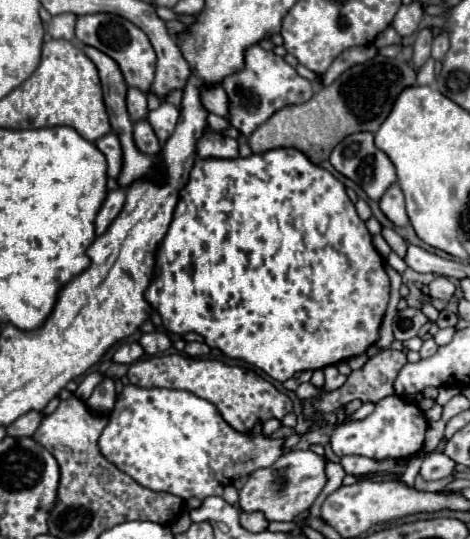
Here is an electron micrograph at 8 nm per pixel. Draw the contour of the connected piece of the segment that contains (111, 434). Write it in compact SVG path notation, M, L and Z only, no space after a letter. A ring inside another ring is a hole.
M128 384L118 395L108 419L109 423L98 440L102 455L141 486L153 492L169 492L183 500L193 496L201 500L207 496L221 496L223 488L237 478L243 478L257 468L273 466L273 462L283 454L285 442L283 438L269 438L263 434L253 436L251 432L233 430L211 402L185 390L141 388Z

